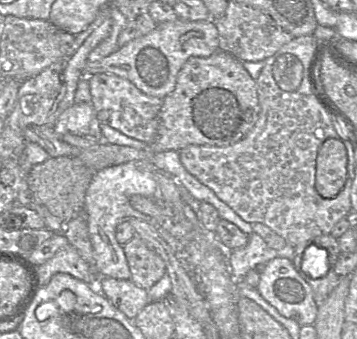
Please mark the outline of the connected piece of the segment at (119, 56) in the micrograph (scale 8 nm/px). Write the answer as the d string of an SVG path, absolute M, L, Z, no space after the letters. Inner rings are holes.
M177 19L175 21L157 24L152 32L130 41L128 44L117 49L117 51L100 61L94 63L88 61L83 69L83 77L88 77L97 73L113 74L129 80L144 94L163 100L175 89L177 76L189 58L209 57L218 50L219 36L214 20L208 19L191 22Z

